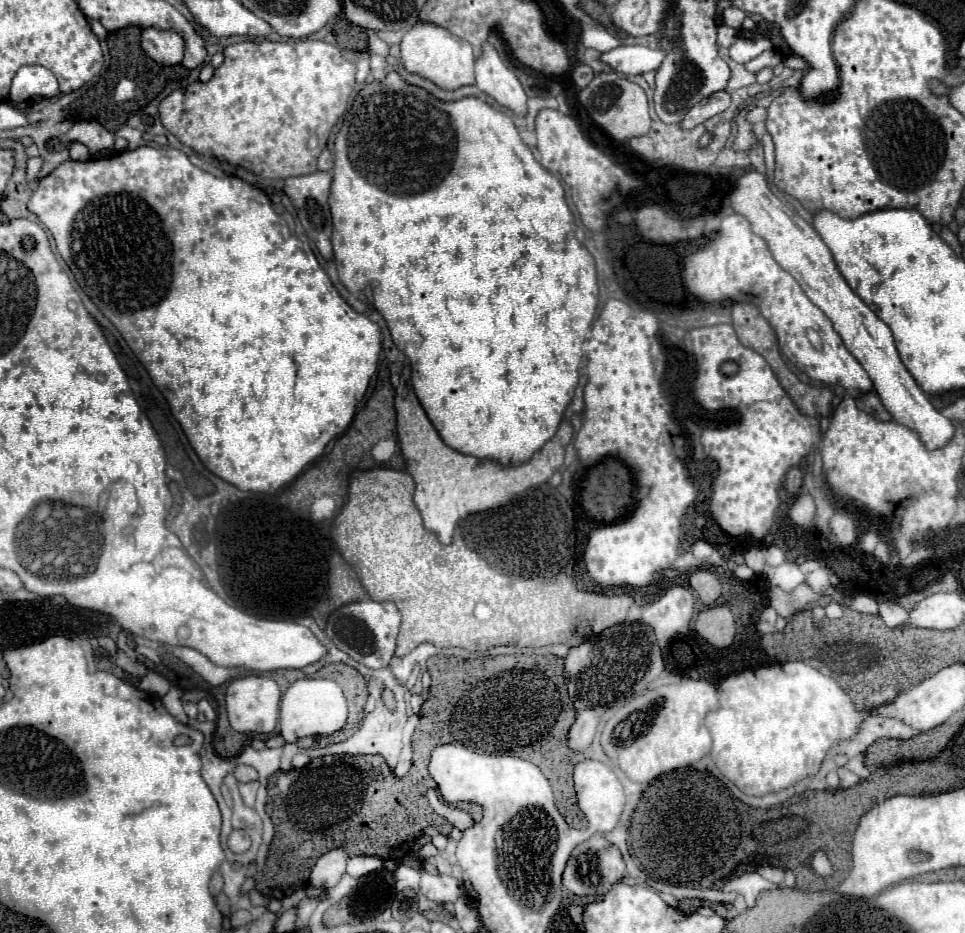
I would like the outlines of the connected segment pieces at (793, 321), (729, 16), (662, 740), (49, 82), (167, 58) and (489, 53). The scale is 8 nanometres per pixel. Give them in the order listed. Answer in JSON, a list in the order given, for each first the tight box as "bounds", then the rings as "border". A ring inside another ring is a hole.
[{"bounds":[684,215,872,395],"border":[[[728,215],[722,221],[718,237],[684,259],[684,283],[688,291],[704,303],[750,301],[760,307],[778,337],[780,351],[810,379],[828,385],[842,385],[850,395],[860,395],[872,389],[868,373],[844,347],[840,335],[832,329],[830,319],[806,297],[794,277],[780,269],[764,239],[750,231],[750,223],[742,215]],[[810,329],[822,333],[822,349],[812,347],[808,341]]]},{"bounds":[724,7,746,29],"border":[[[728,7],[726,13],[724,13],[726,21],[728,21],[728,27],[734,27],[734,29],[740,29],[746,13],[742,13],[738,7]]]},{"bounds":[602,679,720,783],"border":[[[688,679],[678,685],[662,685],[658,689],[646,691],[644,695],[626,701],[616,711],[616,715],[604,727],[602,747],[604,747],[606,755],[612,759],[612,763],[616,763],[632,781],[648,783],[666,771],[688,767],[688,765],[704,759],[710,753],[712,737],[704,725],[704,717],[712,709],[718,709],[718,707],[720,707],[718,689],[714,683],[710,683],[706,679]]]},{"bounds":[8,65,60,105],"border":[[[24,65],[14,75],[8,103],[18,105],[18,103],[24,103],[36,95],[56,97],[58,93],[60,93],[58,81],[48,69],[44,69],[42,65]]]},{"bounds":[142,29,184,65],"border":[[[144,29],[142,49],[162,65],[176,65],[184,57],[184,37],[174,29]]]},{"bounds":[476,43,528,115],"border":[[[482,43],[482,53],[476,59],[476,87],[480,91],[484,91],[486,95],[490,95],[502,107],[512,109],[516,115],[526,115],[526,101],[528,101],[528,97],[526,97],[526,93],[522,89],[522,83],[518,81],[514,71],[504,65],[504,61],[498,55],[498,51],[490,43]]]}]

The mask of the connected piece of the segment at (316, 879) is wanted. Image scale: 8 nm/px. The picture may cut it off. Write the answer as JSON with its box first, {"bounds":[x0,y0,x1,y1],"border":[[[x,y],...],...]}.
{"bounds":[310,849,348,889],"border":[[[332,849],[324,853],[310,873],[310,885],[316,889],[332,889],[346,873],[346,859],[348,855],[344,849]]]}

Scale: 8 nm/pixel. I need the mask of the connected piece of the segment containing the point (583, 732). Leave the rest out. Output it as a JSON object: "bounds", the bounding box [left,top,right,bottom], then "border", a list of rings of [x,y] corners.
{"bounds":[570,709,600,751],"border":[[[598,709],[580,711],[578,717],[576,717],[576,723],[570,729],[570,749],[584,751],[592,743],[598,723],[600,723]]]}

